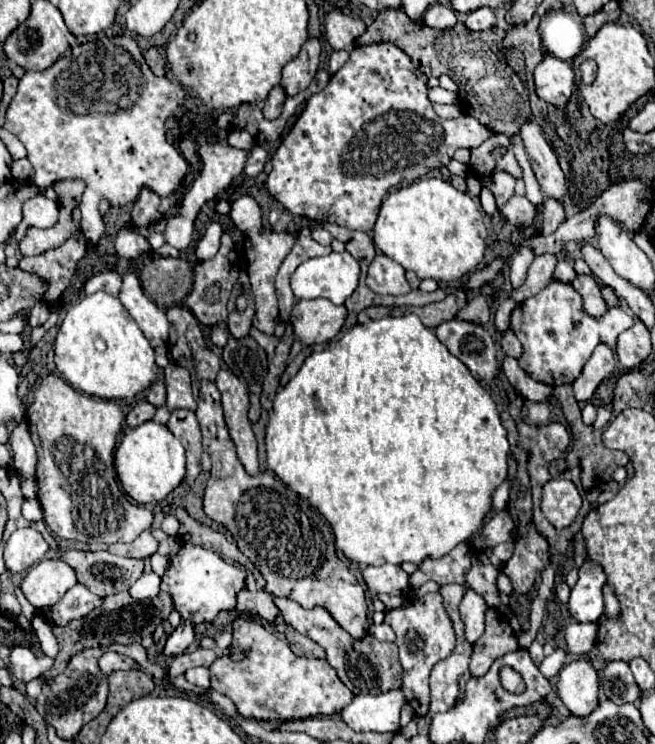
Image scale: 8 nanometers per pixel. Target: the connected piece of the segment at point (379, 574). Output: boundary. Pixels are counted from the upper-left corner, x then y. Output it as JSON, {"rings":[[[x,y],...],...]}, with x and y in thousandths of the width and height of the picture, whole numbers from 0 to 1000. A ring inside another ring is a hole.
{"rings":[[[586,757],[580,762],[559,762],[553,776],[568,797],[592,797],[592,800],[623,800],[626,797],[626,773],[598,757]]]}

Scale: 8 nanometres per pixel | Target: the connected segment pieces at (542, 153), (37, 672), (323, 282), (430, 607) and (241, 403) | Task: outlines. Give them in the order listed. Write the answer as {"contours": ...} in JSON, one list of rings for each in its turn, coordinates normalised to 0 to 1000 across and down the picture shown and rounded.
{"contours":[[[[809,160],[806,165],[800,165],[800,173],[794,176],[806,214],[812,219],[815,235],[831,257],[834,265],[858,270],[861,259],[864,259],[864,241],[861,233],[852,222],[849,206],[843,203],[843,198],[834,192],[824,171]]],[[[21,870],[15,878],[15,891],[12,899],[21,905],[21,910],[34,918],[43,918],[55,910],[61,910],[70,897],[64,891],[64,886],[58,886],[46,872],[40,870]]],[[[504,340],[498,345],[479,345],[452,359],[452,364],[443,372],[443,386],[455,402],[485,402],[498,399],[510,410],[522,410],[528,399],[534,399],[547,383],[550,356],[547,351],[531,340]]],[[[653,797],[653,800],[641,802],[641,805],[626,805],[623,816],[589,821],[586,835],[592,835],[592,840],[605,851],[602,864],[611,872],[611,891],[614,891],[614,899],[617,899],[617,918],[614,918],[617,937],[632,950],[635,961],[647,964],[653,958],[653,948],[656,948],[653,907],[656,907],[660,897],[669,888],[681,886],[693,875],[696,856],[693,856],[690,835],[678,821],[672,797]]],[[[339,496],[330,509],[333,526],[339,531],[342,544],[342,560],[351,579],[351,587],[360,598],[360,609],[366,622],[373,625],[379,638],[394,638],[394,612],[391,612],[391,590],[382,577],[379,563],[379,528],[376,520],[363,512],[360,504],[348,501],[348,496]]]]}

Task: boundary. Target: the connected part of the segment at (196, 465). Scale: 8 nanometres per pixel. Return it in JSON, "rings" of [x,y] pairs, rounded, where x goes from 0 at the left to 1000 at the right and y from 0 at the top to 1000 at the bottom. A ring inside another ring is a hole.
{"rings":[[[284,550],[263,552],[256,563],[256,577],[278,593],[284,603],[284,641],[281,649],[293,652],[305,636],[305,612],[308,612],[308,585],[299,566],[299,558]]]}

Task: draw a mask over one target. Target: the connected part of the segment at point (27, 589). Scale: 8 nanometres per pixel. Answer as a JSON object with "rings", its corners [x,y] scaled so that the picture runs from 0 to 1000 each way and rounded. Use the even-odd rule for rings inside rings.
{"rings":[[[67,751],[49,759],[34,778],[34,797],[61,827],[70,816],[85,813],[104,792],[116,786],[116,770],[92,751]]]}

